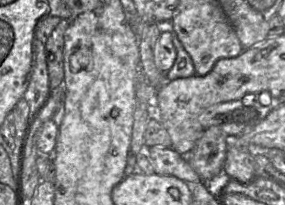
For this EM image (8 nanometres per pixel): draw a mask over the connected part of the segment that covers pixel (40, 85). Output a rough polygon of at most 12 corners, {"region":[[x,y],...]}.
{"region":[[35,37],[36,63],[23,98],[29,116],[50,96],[46,49]]}

